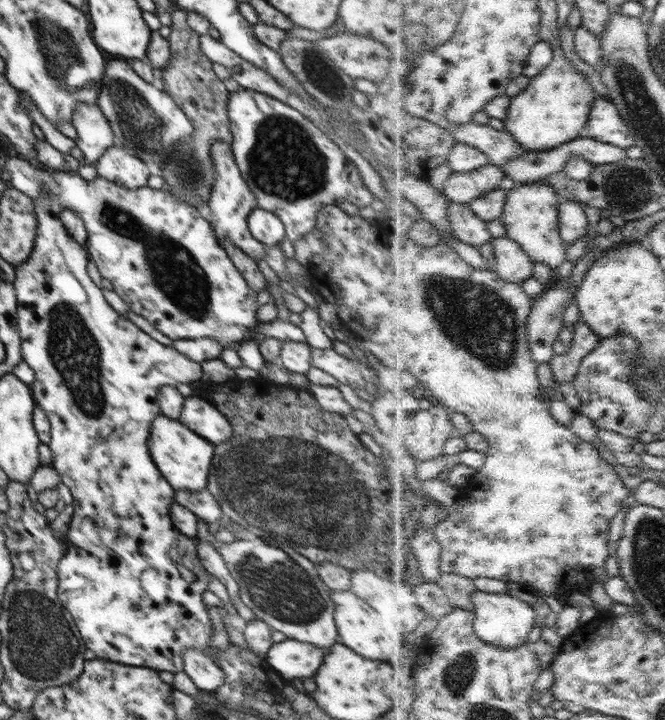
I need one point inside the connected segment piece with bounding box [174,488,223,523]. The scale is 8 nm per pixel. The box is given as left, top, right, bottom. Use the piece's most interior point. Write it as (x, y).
(203, 504)

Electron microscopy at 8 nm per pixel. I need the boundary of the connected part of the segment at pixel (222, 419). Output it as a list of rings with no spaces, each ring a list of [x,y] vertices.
[[[195,395],[186,398],[179,422],[214,446],[230,440],[234,434],[226,416],[208,400]]]

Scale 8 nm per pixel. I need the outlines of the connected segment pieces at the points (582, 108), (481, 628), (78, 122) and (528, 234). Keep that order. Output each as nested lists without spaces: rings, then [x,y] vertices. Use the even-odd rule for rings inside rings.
[[[551,37],[549,44],[555,51],[555,60],[529,86],[513,97],[510,116],[506,119],[510,130],[526,150],[554,150],[582,136],[584,126],[590,126],[597,93],[582,72],[566,58],[560,37]]]
[[[480,589],[474,593],[474,604],[477,614],[475,629],[485,641],[498,647],[518,647],[530,643],[528,636],[536,627],[538,618],[538,612],[532,604],[512,593],[493,593]]]
[[[80,102],[72,112],[71,123],[76,128],[76,146],[82,151],[85,164],[95,166],[106,148],[117,144],[108,119],[97,104]]]
[[[540,181],[518,184],[509,191],[507,212],[503,216],[509,228],[509,236],[520,242],[532,260],[542,262],[554,271],[568,261],[569,245],[561,232],[562,200],[552,183]]]

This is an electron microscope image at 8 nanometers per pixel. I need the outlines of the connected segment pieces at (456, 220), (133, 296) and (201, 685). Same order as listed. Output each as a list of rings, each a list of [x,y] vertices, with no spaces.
[[[469,200],[463,203],[450,202],[450,222],[460,239],[477,247],[493,239],[491,226],[471,208]]]
[[[8,157],[1,166],[10,174],[10,184],[32,200],[50,189],[63,210],[74,210],[80,215],[87,230],[89,258],[98,267],[101,277],[112,283],[114,292],[130,306],[132,312],[146,318],[164,336],[172,340],[212,338],[225,349],[239,346],[256,328],[256,311],[259,308],[256,291],[248,287],[226,255],[206,218],[193,206],[180,202],[170,191],[148,185],[130,190],[100,176],[87,181],[77,172],[34,168],[18,157]]]
[[[196,648],[184,650],[183,668],[199,690],[216,691],[225,682],[225,674],[216,662]]]

